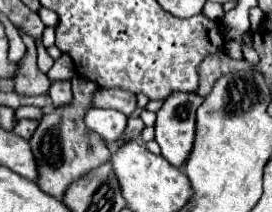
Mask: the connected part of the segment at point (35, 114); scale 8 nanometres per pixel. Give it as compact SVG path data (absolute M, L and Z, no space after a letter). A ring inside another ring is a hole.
M22 106L16 110L16 118L30 118L30 120L42 120L42 110L36 106Z

